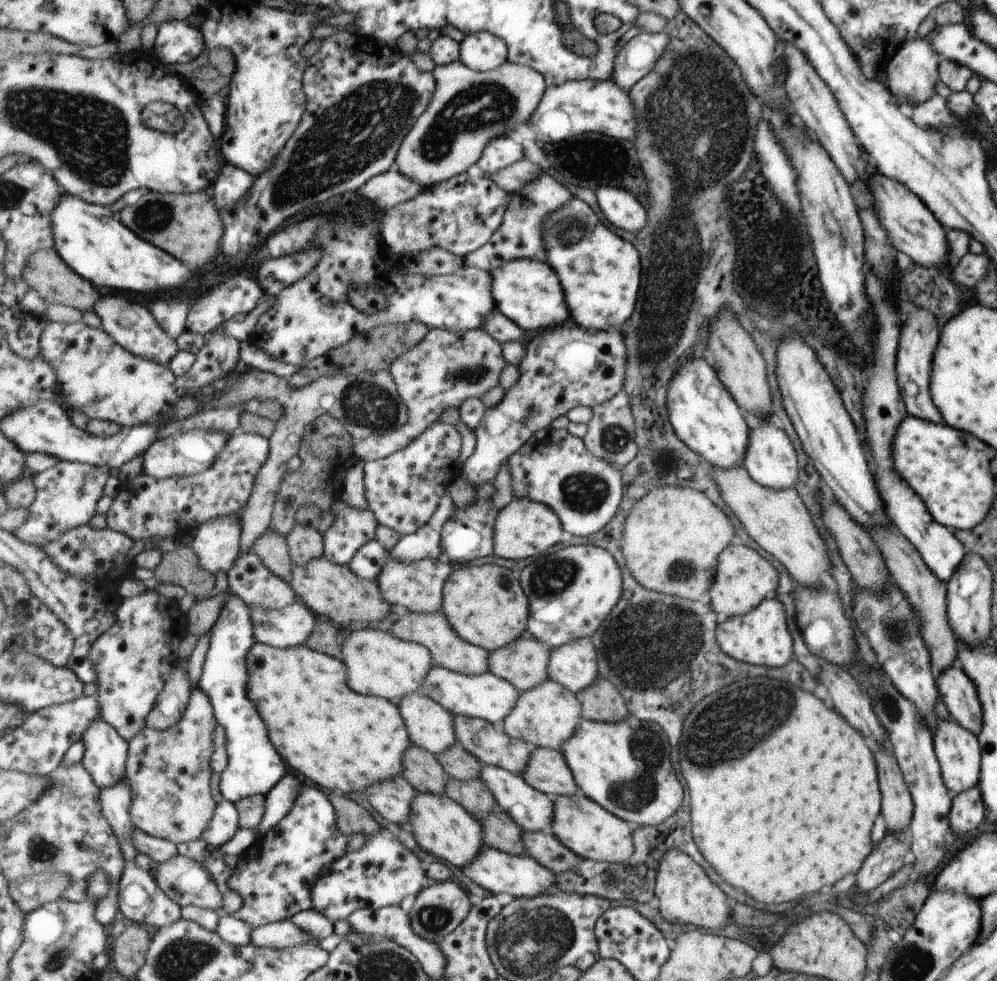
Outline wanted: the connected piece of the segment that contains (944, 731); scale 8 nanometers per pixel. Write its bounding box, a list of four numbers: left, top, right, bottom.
[932,718,980,794]

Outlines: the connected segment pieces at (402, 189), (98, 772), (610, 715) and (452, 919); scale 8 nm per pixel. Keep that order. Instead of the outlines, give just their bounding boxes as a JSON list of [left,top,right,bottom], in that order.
[[361,170,424,210],[82,719,130,789],[575,676,631,722],[409,881,473,941]]

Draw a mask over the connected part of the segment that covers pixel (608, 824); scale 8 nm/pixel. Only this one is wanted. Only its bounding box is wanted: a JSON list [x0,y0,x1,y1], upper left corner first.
[550,795,636,863]

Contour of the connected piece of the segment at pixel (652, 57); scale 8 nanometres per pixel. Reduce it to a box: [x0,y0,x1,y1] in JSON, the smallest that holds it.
[613,31,668,90]

